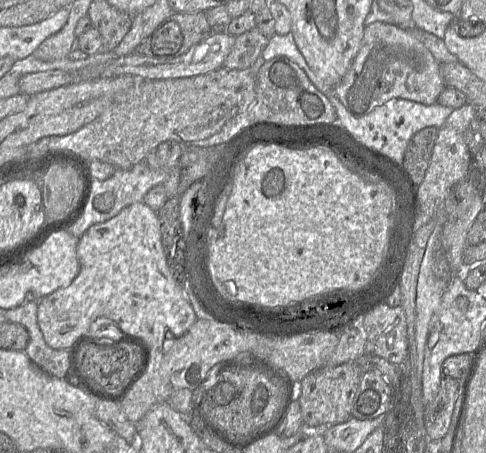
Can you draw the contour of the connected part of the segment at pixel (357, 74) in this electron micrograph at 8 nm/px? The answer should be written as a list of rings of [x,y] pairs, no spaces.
[[[374,22],[364,27],[359,51],[334,93],[352,115],[361,117],[391,99],[435,104],[445,88],[440,64],[411,31]]]

